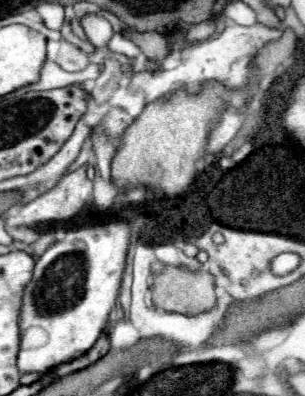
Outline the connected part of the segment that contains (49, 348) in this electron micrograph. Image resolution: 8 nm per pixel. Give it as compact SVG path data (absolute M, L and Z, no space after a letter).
M137 214L133 221L110 221L106 225L92 225L68 231L64 241L54 243L40 259L36 259L34 275L30 283L24 287L22 307L20 307L20 353L16 367L20 373L40 373L48 375L58 367L58 363L66 363L82 353L86 353L96 339L102 335L108 315L116 305L118 291L122 291L122 281L126 273L128 255L139 242L141 232L149 220L143 214Z

